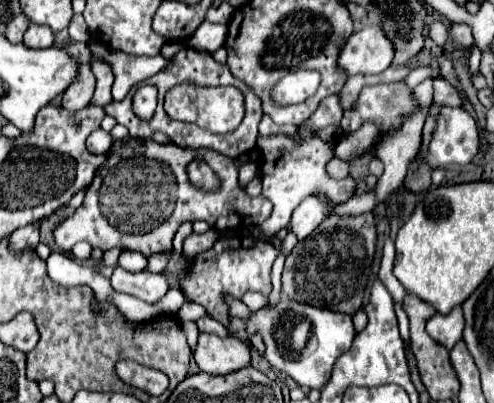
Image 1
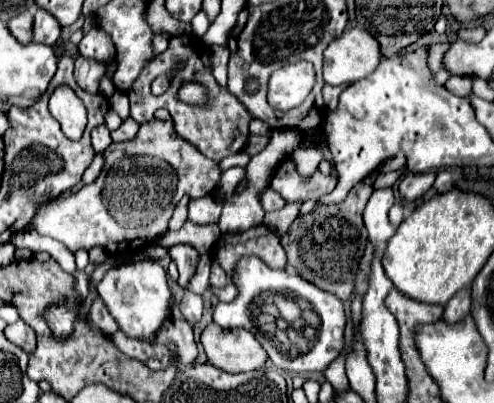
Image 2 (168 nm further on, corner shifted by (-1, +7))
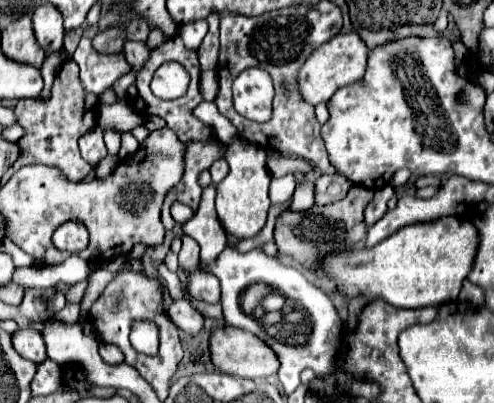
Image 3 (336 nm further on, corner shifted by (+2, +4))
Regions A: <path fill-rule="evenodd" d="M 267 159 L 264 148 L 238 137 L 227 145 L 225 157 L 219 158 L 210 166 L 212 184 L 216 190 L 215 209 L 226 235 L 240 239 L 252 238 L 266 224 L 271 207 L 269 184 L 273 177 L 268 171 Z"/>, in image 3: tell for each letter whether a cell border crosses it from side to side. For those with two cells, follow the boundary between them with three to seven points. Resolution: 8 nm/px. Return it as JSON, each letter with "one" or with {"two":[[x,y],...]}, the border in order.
{"A":{"two":[[225,157],[228,172],[215,185]]}}

